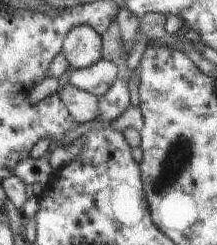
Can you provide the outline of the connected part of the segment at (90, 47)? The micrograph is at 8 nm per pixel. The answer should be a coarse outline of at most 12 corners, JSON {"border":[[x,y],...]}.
{"border":[[90,24],[75,26],[63,54],[81,69],[102,60],[102,36]]}

